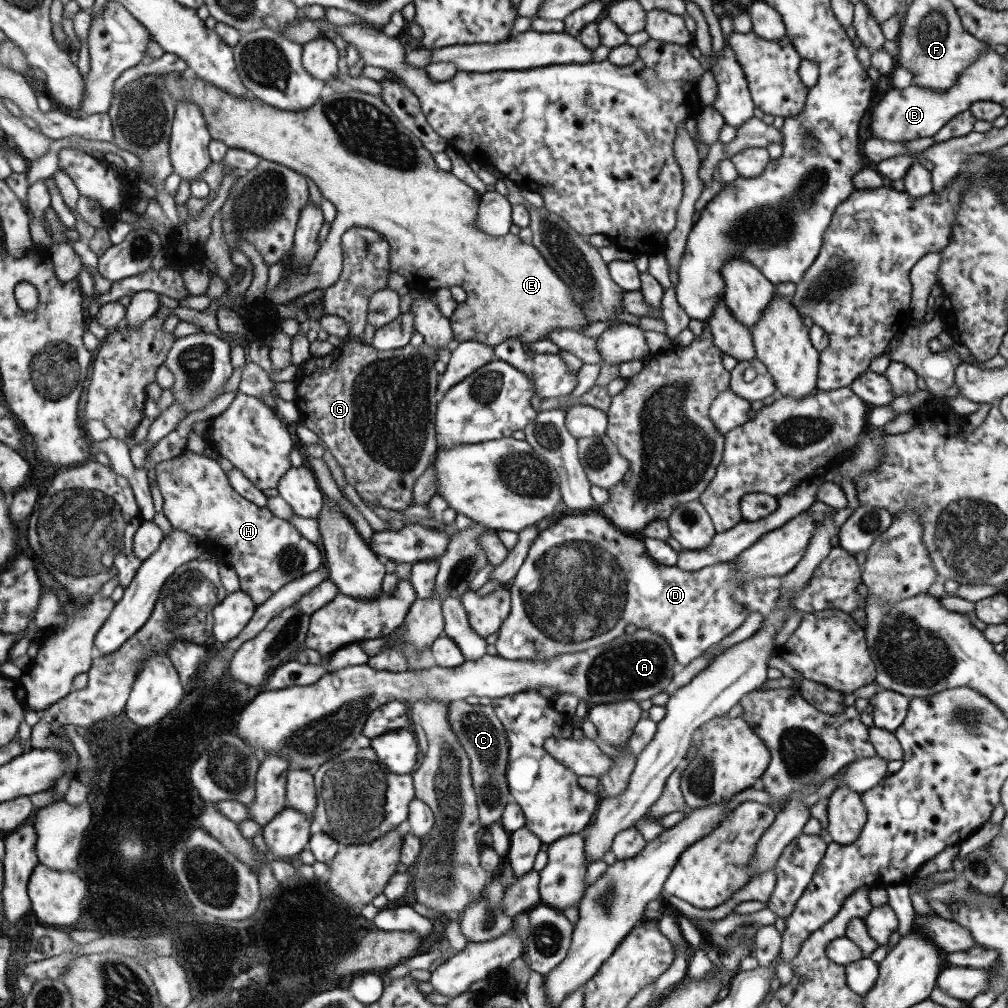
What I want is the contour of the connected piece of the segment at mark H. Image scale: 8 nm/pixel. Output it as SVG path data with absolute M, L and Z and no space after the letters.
M185 449L181 455L154 465L155 484L162 496L162 512L172 528L195 536L212 551L217 561L231 567L239 579L239 590L253 602L255 607L264 604L277 590L321 565L319 544L307 541L289 522L275 517L266 506L259 508L239 496L227 481L216 459Z

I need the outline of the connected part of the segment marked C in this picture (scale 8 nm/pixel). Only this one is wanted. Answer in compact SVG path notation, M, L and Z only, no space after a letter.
M464 700L449 702L449 727L457 736L463 752L469 758L469 774L472 787L476 793L479 824L491 825L499 821L505 805L511 801L510 792L505 778L508 765L508 744L506 734L491 708L491 716L483 712L485 706L479 704L466 704Z

